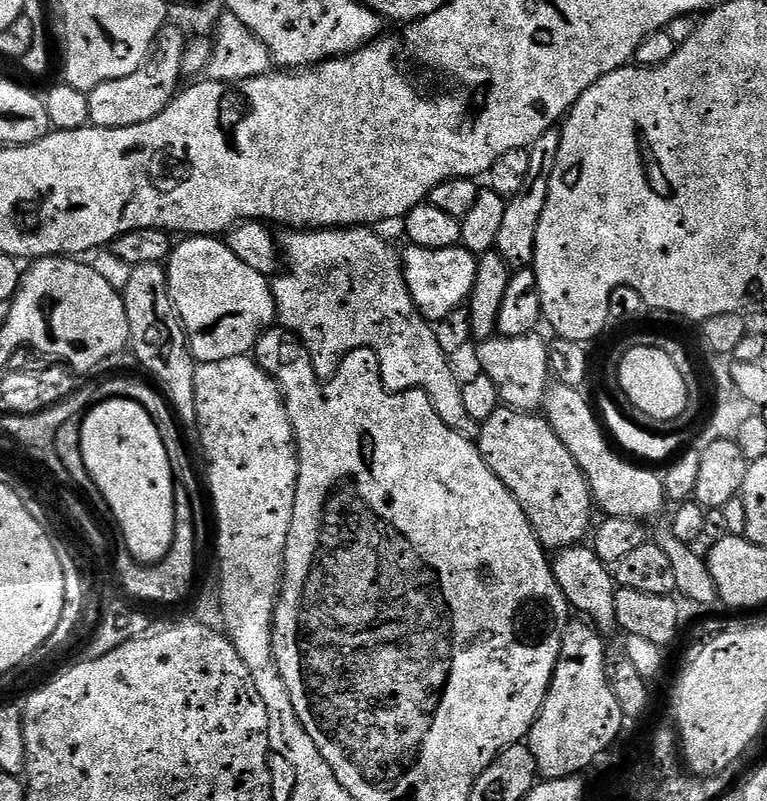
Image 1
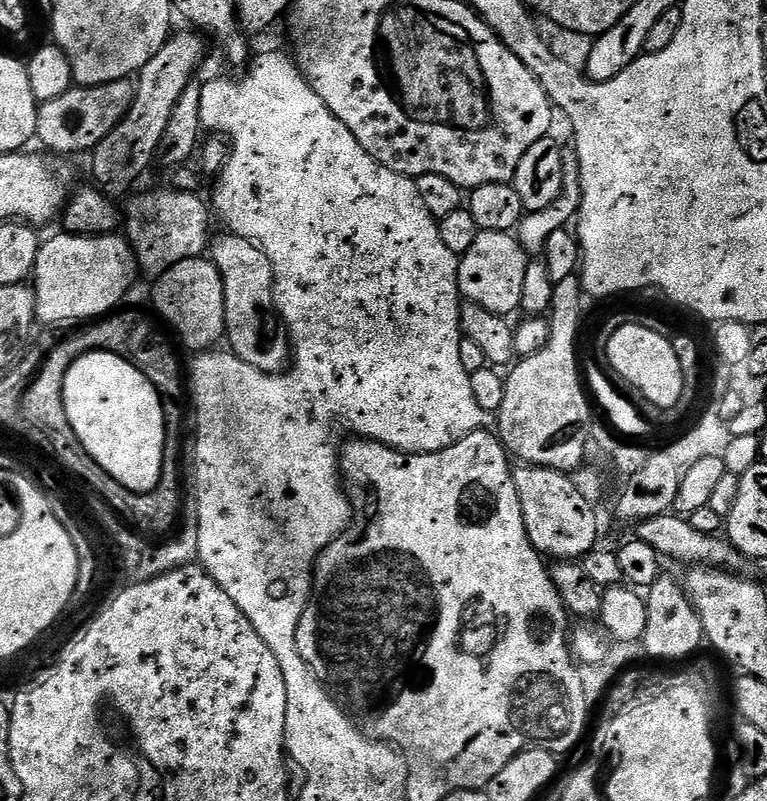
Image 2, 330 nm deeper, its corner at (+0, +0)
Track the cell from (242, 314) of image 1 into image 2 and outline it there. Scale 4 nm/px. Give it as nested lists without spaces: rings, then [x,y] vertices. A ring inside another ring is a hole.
[[[197,258],[178,262],[172,268],[166,270],[155,281],[156,308],[164,315],[165,325],[173,324],[176,332],[180,335],[179,343],[188,348],[200,348],[196,350],[208,350],[213,347],[216,339],[225,335],[224,327],[224,283],[218,274],[218,270],[212,265],[211,259]]]

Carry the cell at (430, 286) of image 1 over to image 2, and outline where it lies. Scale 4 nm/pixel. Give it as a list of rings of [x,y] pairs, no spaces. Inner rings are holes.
[[[481,231],[478,238],[474,238],[474,246],[470,246],[470,250],[466,250],[466,254],[459,257],[458,283],[460,283],[461,297],[467,303],[482,306],[494,314],[505,318],[511,317],[511,312],[517,311],[522,302],[522,285],[526,278],[526,266],[529,259],[529,253],[524,251],[524,247],[513,233]]]

